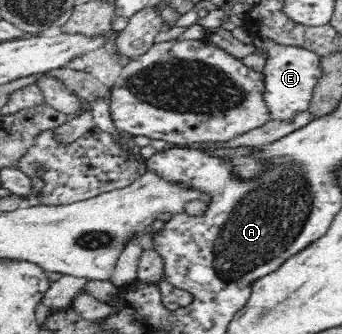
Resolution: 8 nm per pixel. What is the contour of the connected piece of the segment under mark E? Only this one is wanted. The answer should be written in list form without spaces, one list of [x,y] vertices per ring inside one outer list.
[[[253,37],[253,45],[262,51],[268,51],[263,72],[265,74],[266,102],[272,111],[273,119],[290,121],[294,113],[306,111],[311,102],[312,89],[318,83],[318,77],[322,75],[320,56],[313,51],[294,46],[285,46],[276,43],[273,39],[266,37],[260,39]]]

